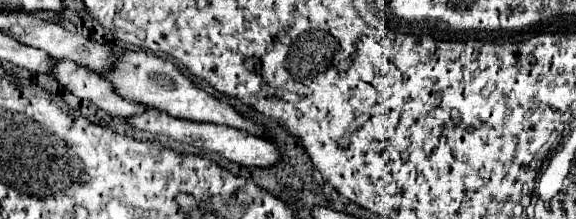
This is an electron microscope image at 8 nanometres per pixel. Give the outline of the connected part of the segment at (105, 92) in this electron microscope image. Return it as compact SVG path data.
M60 61L58 69L52 73L54 79L58 79L60 85L64 85L70 93L74 93L80 99L92 101L96 107L110 115L120 117L134 117L146 111L144 103L126 99L116 93L114 85L106 81L100 73L90 71L88 67L82 67L74 61Z

